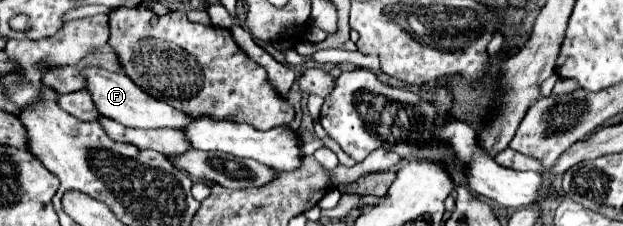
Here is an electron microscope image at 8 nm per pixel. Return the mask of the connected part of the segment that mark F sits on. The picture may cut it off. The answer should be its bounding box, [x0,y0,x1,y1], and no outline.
[82,66,194,130]

